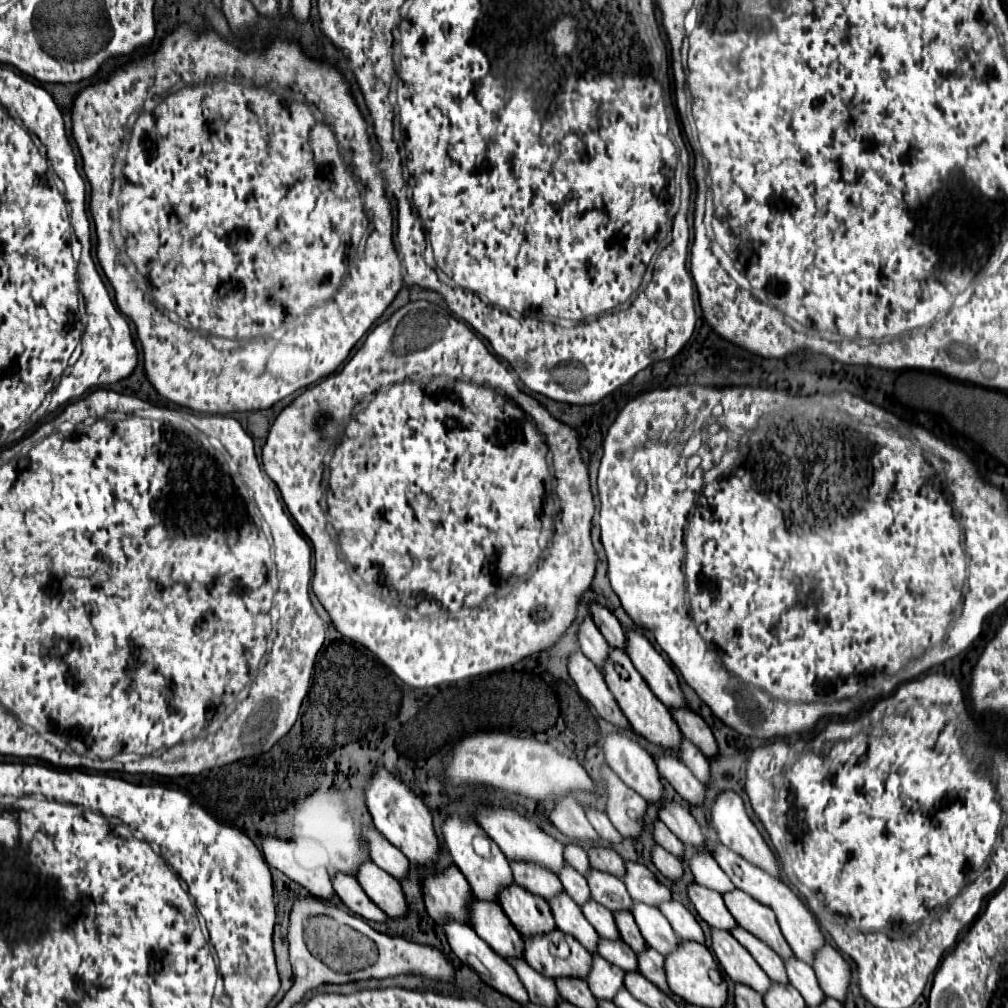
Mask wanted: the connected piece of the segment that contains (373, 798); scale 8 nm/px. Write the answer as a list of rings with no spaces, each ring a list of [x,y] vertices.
[[[377,769],[375,777],[371,777],[367,789],[365,789],[365,799],[369,813],[373,817],[373,823],[377,825],[377,831],[387,837],[389,843],[393,843],[405,857],[419,865],[435,865],[439,859],[439,839],[433,829],[433,817],[423,805],[421,797],[415,795],[405,783],[401,783],[399,777],[391,775],[387,769]]]

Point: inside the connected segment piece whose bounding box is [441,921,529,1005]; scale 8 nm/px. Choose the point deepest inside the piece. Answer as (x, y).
(466, 944)

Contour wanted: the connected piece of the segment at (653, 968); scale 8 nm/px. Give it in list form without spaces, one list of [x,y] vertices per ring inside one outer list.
[[[647,947],[643,953],[637,955],[637,959],[639,959],[639,971],[641,971],[641,975],[647,977],[649,981],[653,981],[653,985],[657,985],[657,987],[659,987],[663,993],[667,993],[679,1007],[683,1007],[685,1001],[683,1001],[681,997],[673,995],[671,989],[669,989],[669,985],[667,985],[665,965],[663,965],[663,963],[665,963],[665,957],[659,955],[655,949]]]

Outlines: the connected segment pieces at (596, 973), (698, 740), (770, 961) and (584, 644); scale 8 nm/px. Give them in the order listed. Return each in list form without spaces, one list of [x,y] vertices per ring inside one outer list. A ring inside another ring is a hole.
[[[593,957],[593,967],[585,981],[589,983],[589,989],[597,999],[613,1001],[617,991],[623,989],[623,977],[625,977],[623,969],[617,969],[603,957]]]
[[[671,709],[681,733],[685,735],[685,739],[689,739],[693,745],[697,745],[697,749],[701,749],[701,753],[707,759],[717,759],[719,757],[719,749],[715,743],[715,737],[711,733],[711,729],[707,727],[707,723],[693,711],[675,711]]]
[[[735,927],[731,931],[731,935],[753,955],[753,959],[769,975],[771,981],[781,983],[781,985],[789,985],[789,979],[787,979],[787,973],[785,973],[785,963],[769,945],[765,945],[761,939],[751,935],[743,927]]]
[[[585,619],[581,629],[579,629],[579,643],[581,643],[581,651],[587,659],[591,659],[599,671],[603,671],[605,659],[609,657],[609,645],[605,641],[605,637],[601,635],[601,631],[597,629],[597,625],[591,619]]]

